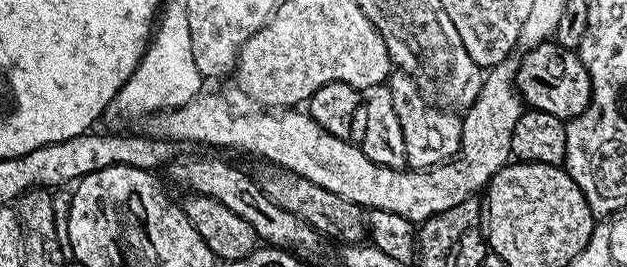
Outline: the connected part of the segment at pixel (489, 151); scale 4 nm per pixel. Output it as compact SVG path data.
M510 55L505 61L490 68L484 74L481 91L477 102L464 110L461 123L461 149L452 161L444 165L435 165L432 169L392 169L379 167L379 163L371 163L367 155L363 155L360 144L353 144L344 137L331 135L315 119L311 119L305 111L257 111L261 113L233 113L233 109L217 93L202 92L191 103L178 109L166 109L164 113L155 113L148 118L148 136L164 137L171 141L188 143L198 141L201 145L232 146L235 149L246 149L259 157L266 157L268 164L282 170L306 177L319 187L327 187L335 195L343 195L343 199L351 199L351 203L360 205L366 210L378 209L391 211L395 215L403 215L403 219L420 223L436 213L447 211L447 207L455 207L455 203L463 203L463 199L480 194L488 186L489 180L495 176L510 160L513 148L511 135L515 131L515 123L519 123L523 112L523 102L517 92L516 56Z

